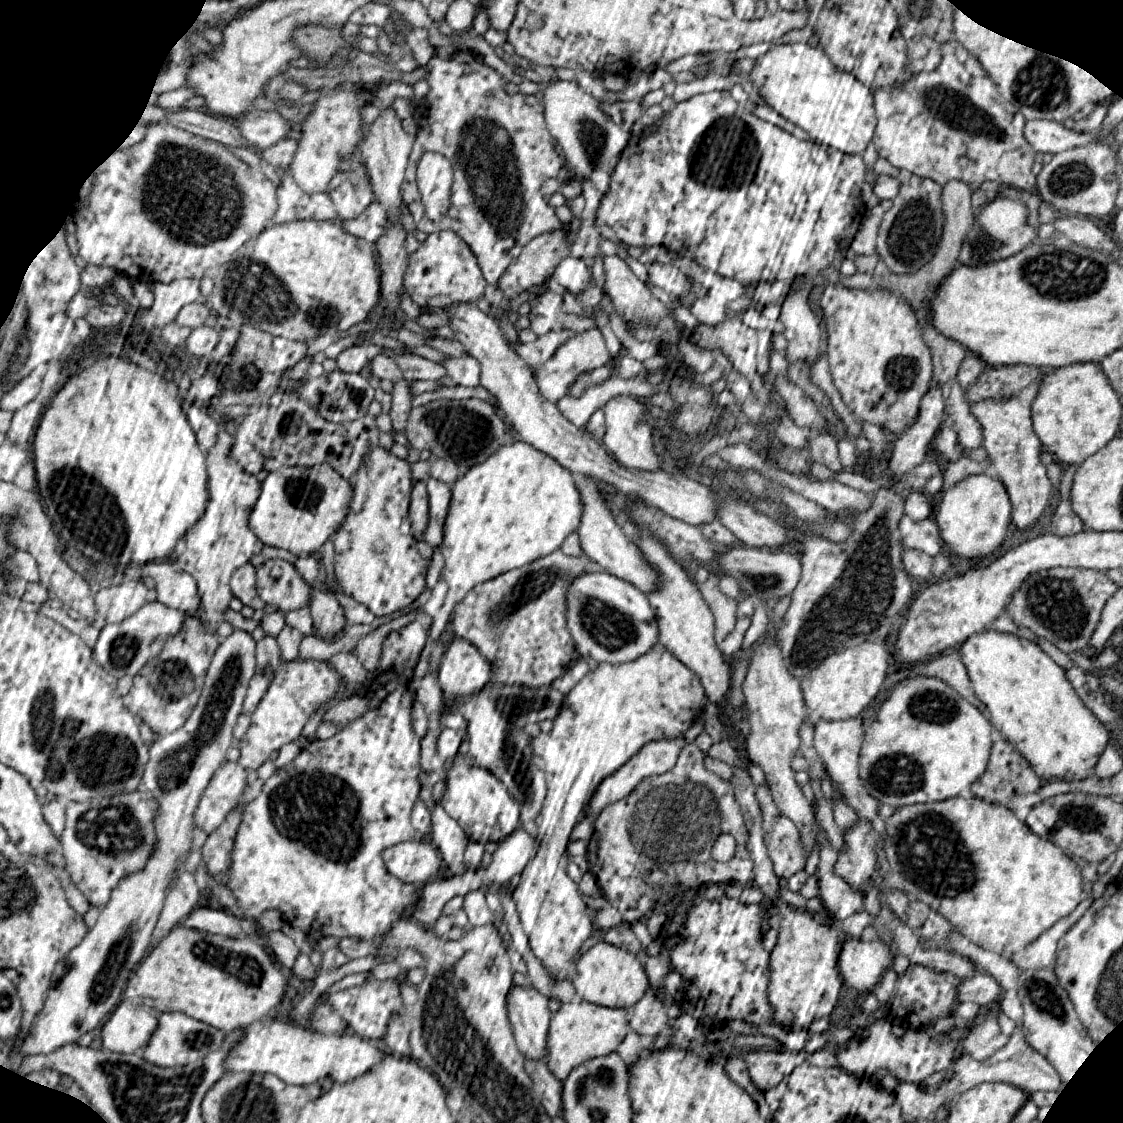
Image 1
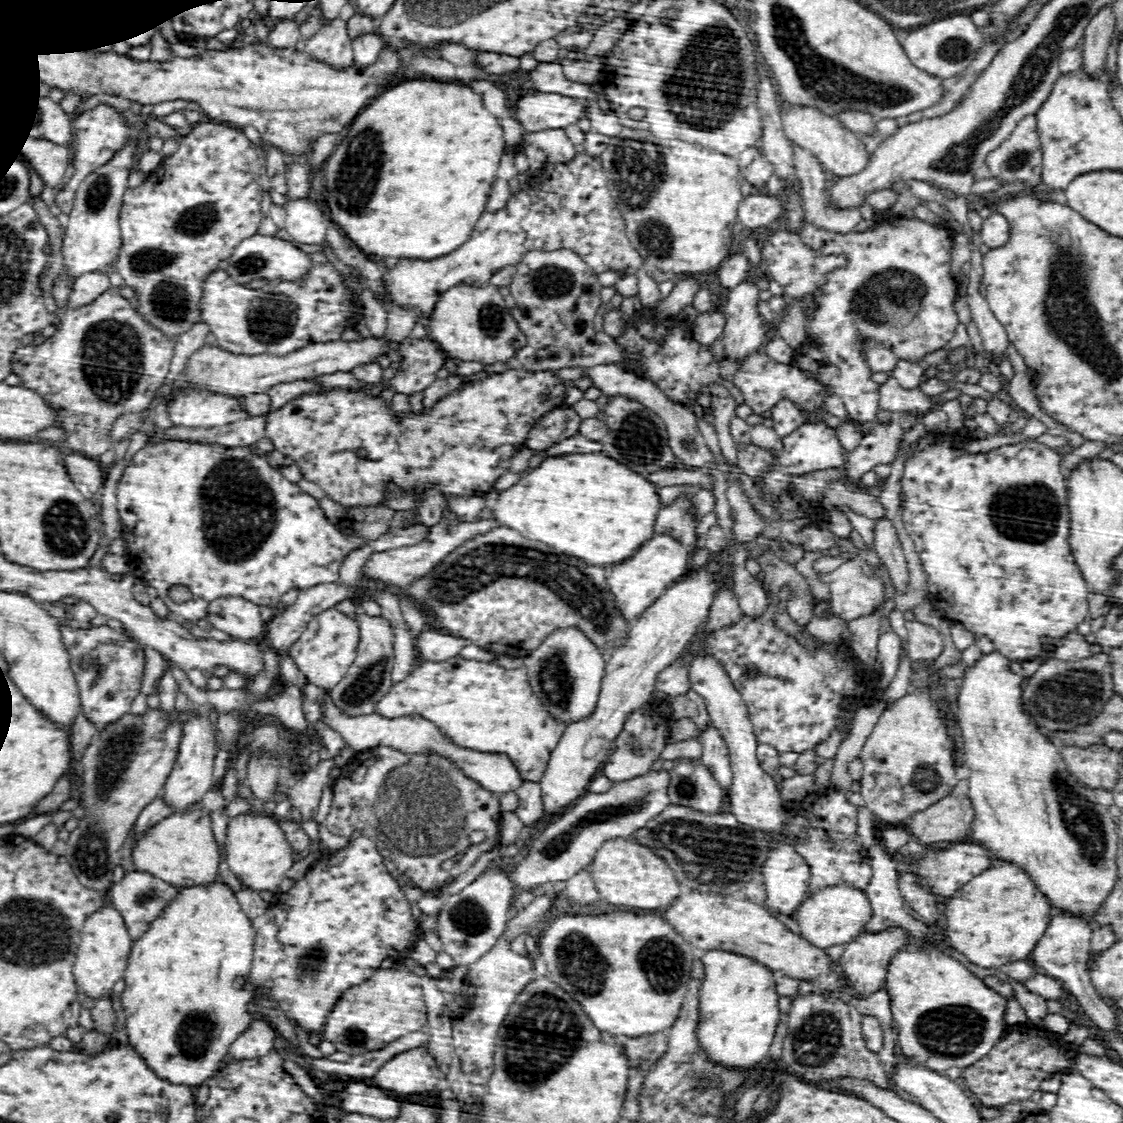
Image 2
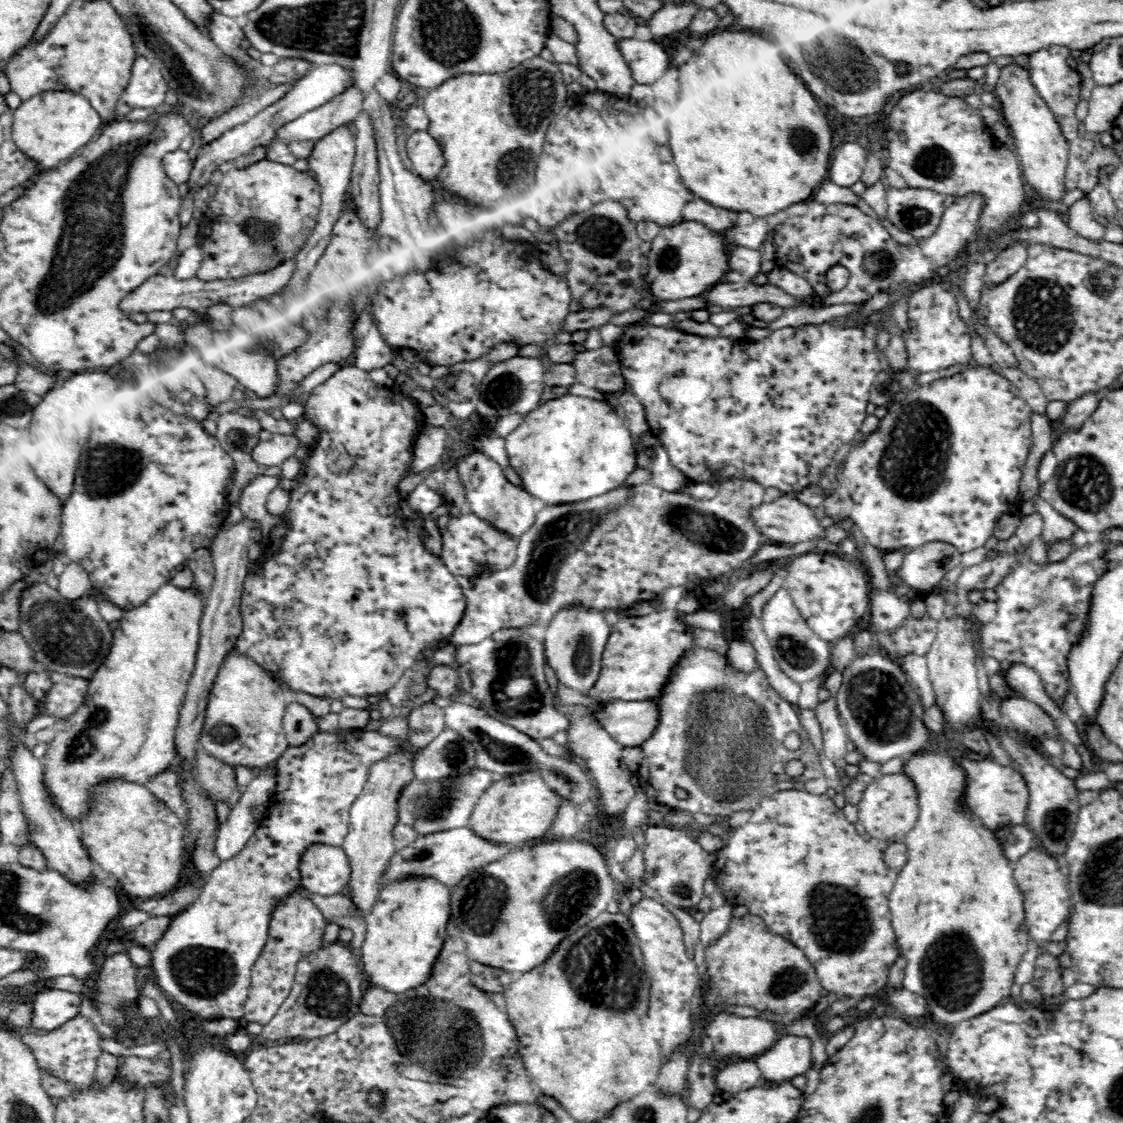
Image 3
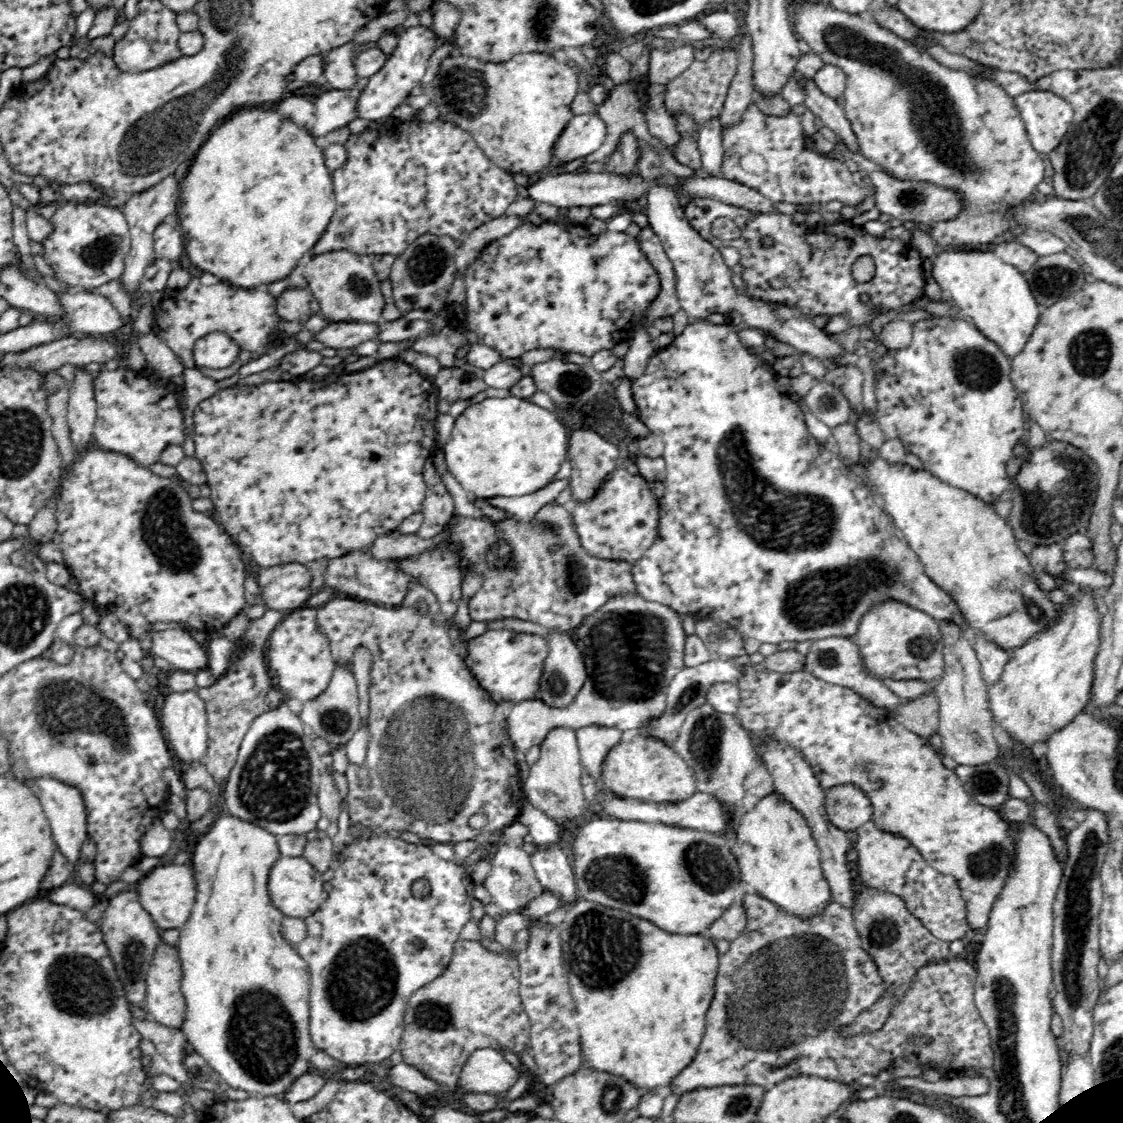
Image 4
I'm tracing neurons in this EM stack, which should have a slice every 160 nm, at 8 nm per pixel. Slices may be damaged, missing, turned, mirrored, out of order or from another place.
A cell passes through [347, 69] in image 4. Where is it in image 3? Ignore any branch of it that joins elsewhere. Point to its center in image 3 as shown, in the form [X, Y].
[675, 16]

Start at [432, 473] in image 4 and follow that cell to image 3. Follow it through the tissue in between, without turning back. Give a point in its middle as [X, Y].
[666, 475]

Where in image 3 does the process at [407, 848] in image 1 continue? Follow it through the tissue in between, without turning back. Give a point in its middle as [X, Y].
[922, 567]

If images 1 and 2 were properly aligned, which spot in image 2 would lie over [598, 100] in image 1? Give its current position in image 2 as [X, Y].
[987, 361]

